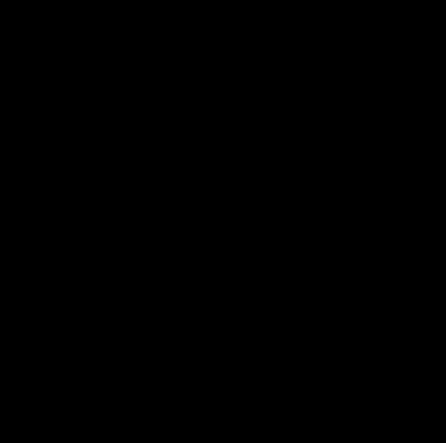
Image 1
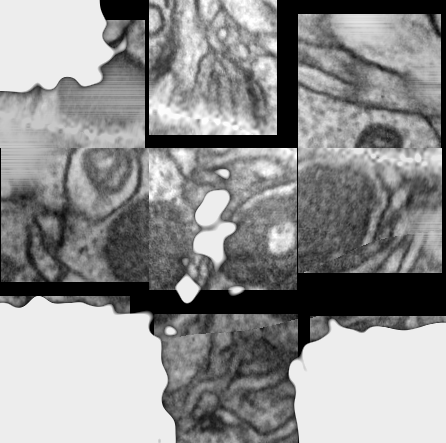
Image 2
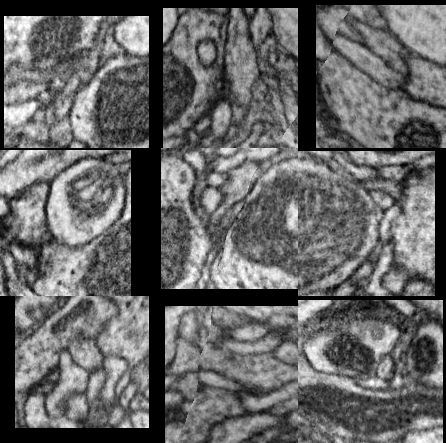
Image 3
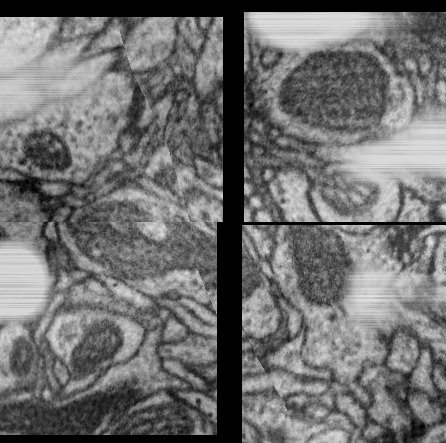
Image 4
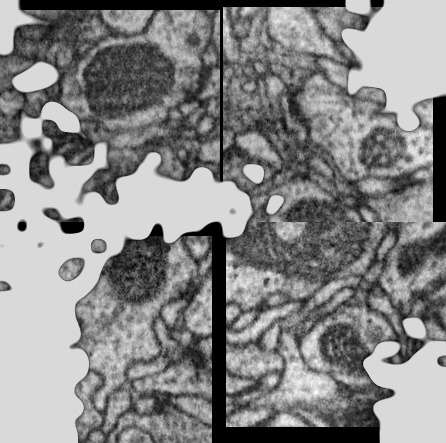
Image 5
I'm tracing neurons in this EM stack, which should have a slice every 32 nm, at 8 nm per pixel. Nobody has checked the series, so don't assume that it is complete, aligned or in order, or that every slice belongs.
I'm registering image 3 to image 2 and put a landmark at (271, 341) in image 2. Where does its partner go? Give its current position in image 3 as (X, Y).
(255, 314)

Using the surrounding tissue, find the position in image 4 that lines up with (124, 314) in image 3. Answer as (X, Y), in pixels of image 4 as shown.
(354, 329)

